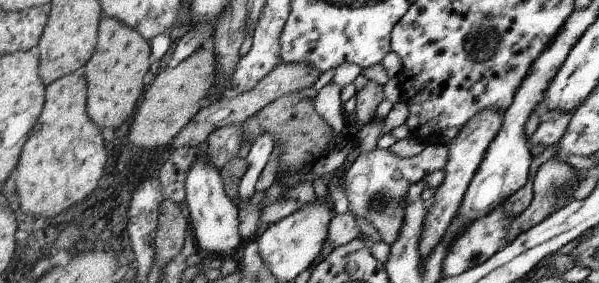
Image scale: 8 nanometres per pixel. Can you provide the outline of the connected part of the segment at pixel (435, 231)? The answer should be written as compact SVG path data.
M486 110L481 115L475 116L473 120L466 126L466 130L462 132L457 140L449 145L449 160L445 164L445 180L435 192L433 192L433 198L426 202L427 212L425 212L425 218L423 218L423 228L421 232L421 238L419 238L419 264L423 266L425 264L425 258L433 252L433 248L437 245L437 242L443 240L453 216L457 214L459 204L463 200L463 194L471 182L471 178L477 172L479 164L483 161L485 150L489 147L489 144L493 141L493 138L499 133L502 126L502 119L504 118L504 112L497 112L497 110Z

